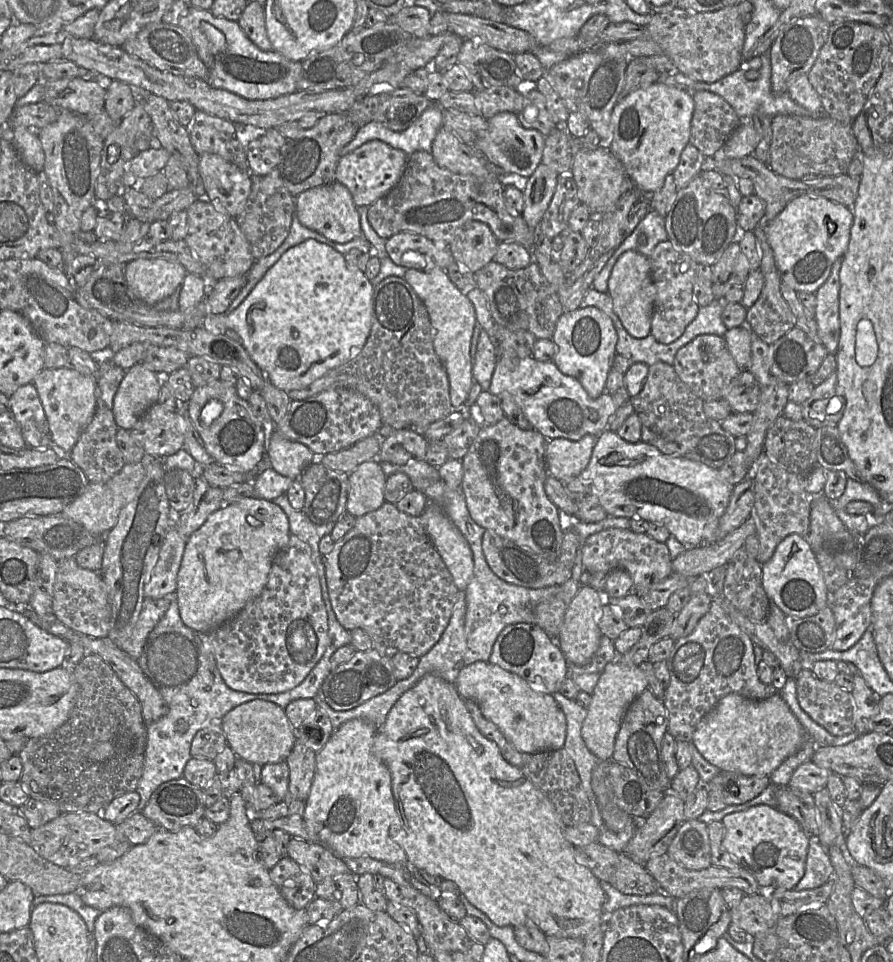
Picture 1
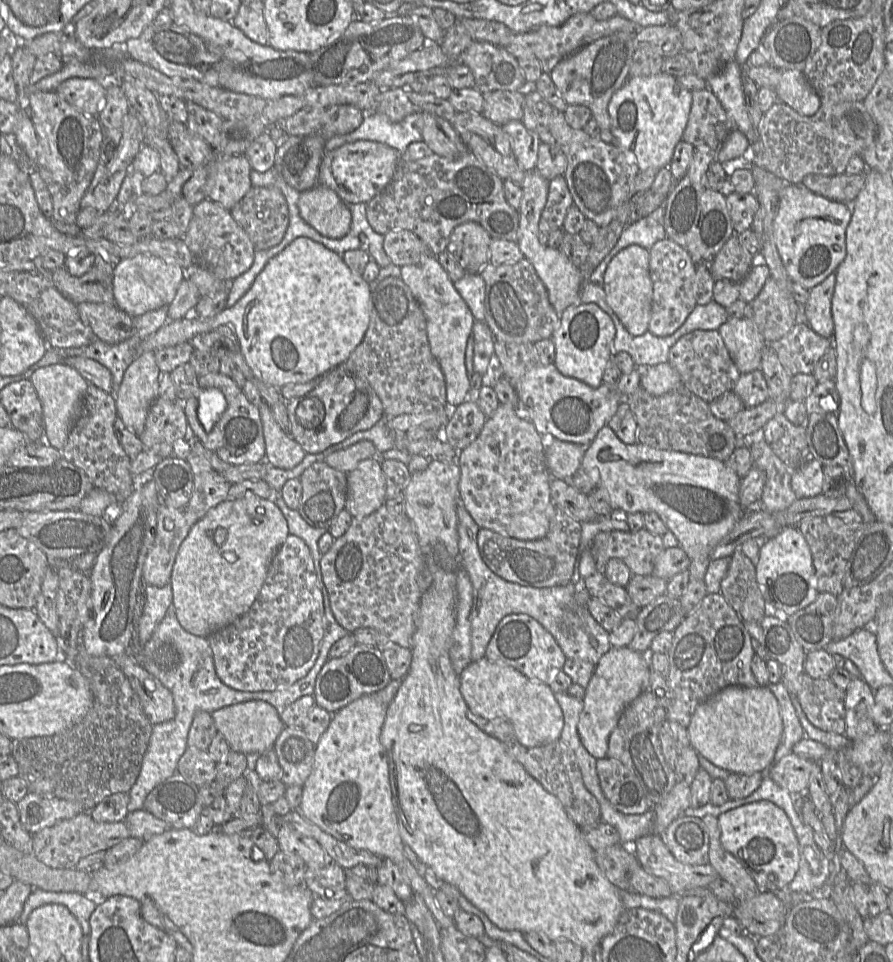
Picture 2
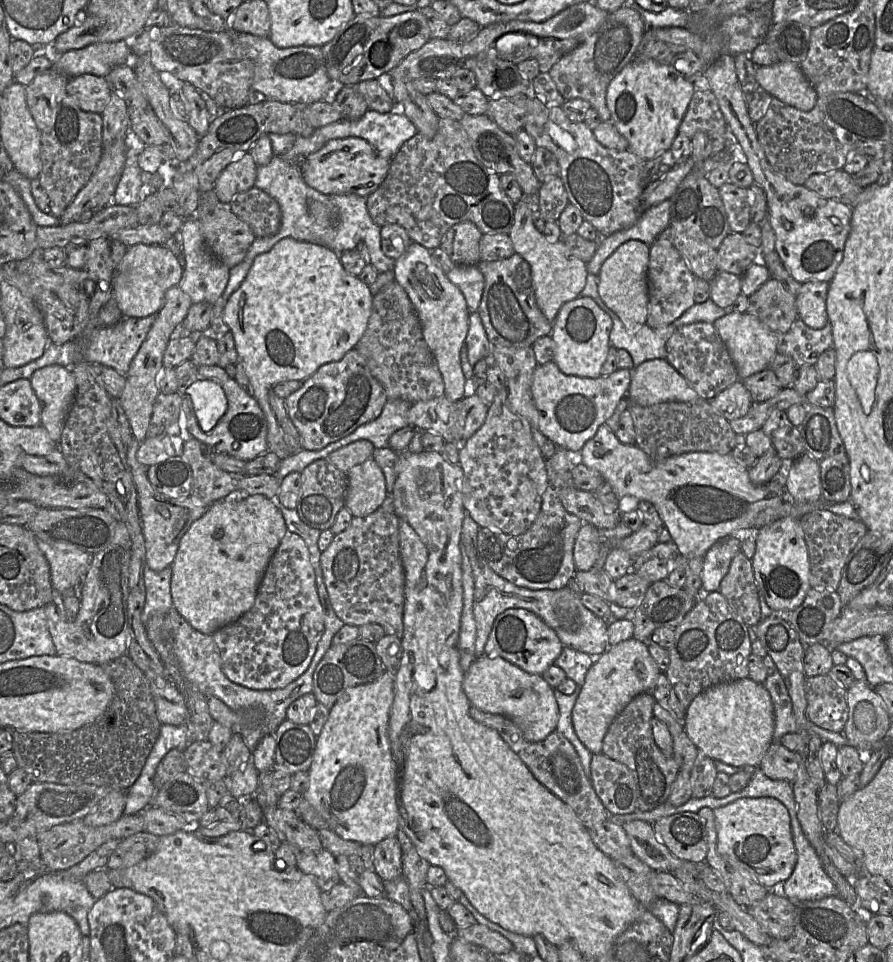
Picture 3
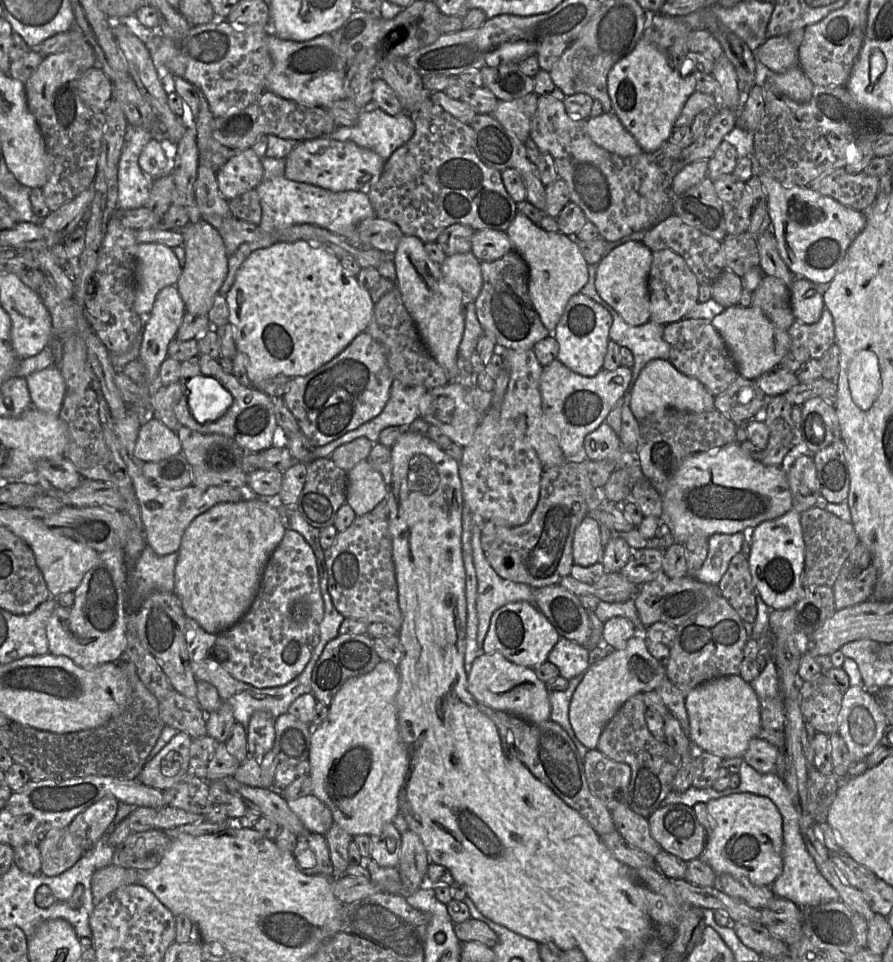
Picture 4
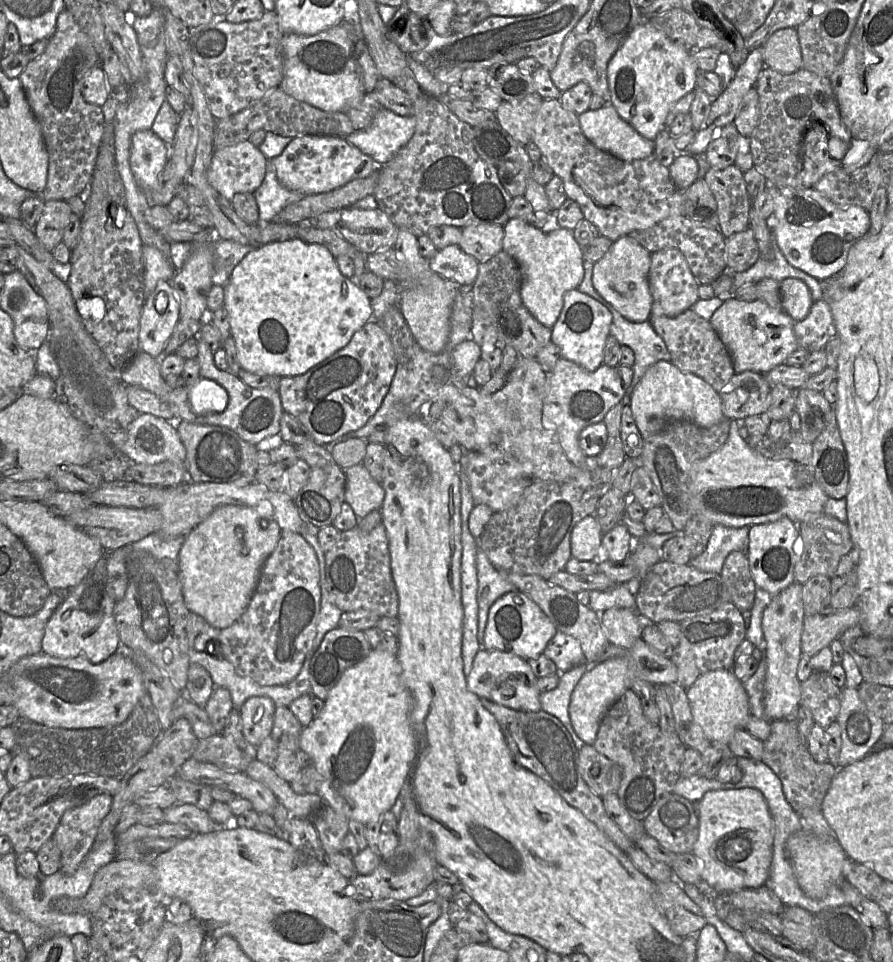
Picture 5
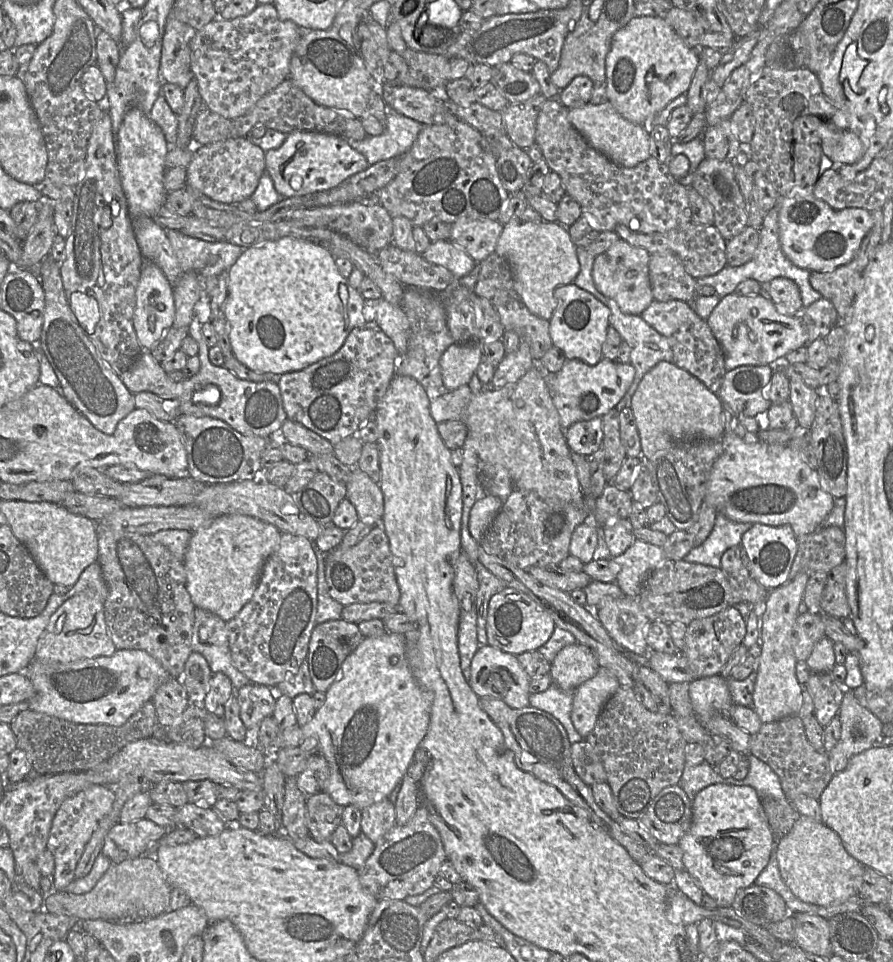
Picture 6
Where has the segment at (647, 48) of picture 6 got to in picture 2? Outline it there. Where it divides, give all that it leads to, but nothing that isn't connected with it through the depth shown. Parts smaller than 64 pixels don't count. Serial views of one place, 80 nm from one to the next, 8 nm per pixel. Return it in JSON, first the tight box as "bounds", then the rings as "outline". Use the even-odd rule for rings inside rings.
{"bounds":[608,72,692,171],"outline":[[[660,72],[652,76],[629,77],[608,105],[615,144],[636,157],[640,171],[669,166],[676,145],[683,139],[692,101],[692,92],[672,75]]]}

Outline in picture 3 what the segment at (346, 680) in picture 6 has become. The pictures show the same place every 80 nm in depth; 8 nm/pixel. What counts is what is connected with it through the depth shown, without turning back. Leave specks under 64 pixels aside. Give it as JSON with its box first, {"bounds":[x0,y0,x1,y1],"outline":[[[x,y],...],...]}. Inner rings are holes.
{"bounds":[304,670,399,846],"outline":[[[385,670],[381,677],[373,682],[360,684],[346,689],[341,697],[336,701],[334,706],[330,709],[327,722],[325,723],[321,734],[317,737],[314,757],[309,770],[309,787],[304,793],[304,799],[308,801],[324,818],[324,820],[328,823],[328,829],[334,831],[344,840],[356,841],[361,844],[375,846],[387,837],[397,836],[399,827],[399,810],[396,804],[396,762],[393,757],[389,738],[389,721],[394,696],[395,675],[387,670]]]}

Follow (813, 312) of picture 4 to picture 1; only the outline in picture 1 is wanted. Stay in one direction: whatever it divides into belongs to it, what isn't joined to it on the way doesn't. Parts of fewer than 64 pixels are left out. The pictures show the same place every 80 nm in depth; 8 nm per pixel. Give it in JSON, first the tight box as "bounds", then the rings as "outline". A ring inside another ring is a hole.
{"bounds":[816,257,843,356],"outline":[[[843,257],[837,259],[825,283],[816,291],[816,312],[818,336],[830,354],[836,356],[840,338],[839,292],[840,269]]]}

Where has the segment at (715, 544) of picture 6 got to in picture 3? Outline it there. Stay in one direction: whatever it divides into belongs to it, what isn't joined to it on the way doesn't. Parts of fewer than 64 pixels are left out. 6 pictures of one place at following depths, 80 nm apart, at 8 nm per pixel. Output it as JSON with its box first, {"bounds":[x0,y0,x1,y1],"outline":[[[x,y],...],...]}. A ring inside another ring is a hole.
{"bounds":[701,535,741,593],"outline":[[[731,535],[718,540],[704,556],[701,580],[703,593],[719,590],[721,580],[729,571],[733,557],[740,551],[741,536]]]}

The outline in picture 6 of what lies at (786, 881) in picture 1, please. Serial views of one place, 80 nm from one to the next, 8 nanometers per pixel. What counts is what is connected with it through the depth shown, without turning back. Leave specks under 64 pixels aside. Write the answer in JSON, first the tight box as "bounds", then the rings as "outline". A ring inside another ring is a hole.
{"bounds":[678,785,773,908],"outline":[[[709,785],[694,796],[692,811],[692,824],[678,843],[683,851],[685,870],[698,880],[703,891],[715,899],[719,908],[728,908],[738,890],[753,885],[767,866],[772,852],[773,831],[756,789],[748,785]]]}

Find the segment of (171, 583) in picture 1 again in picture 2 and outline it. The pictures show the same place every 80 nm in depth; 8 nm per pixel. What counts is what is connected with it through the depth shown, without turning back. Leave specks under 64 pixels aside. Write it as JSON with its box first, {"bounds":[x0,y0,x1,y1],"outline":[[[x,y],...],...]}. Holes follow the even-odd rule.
{"bounds":[143,503,198,587],"outline":[[[160,503],[157,510],[155,541],[143,567],[146,585],[163,587],[170,582],[178,550],[191,527],[198,522],[196,515]]]}

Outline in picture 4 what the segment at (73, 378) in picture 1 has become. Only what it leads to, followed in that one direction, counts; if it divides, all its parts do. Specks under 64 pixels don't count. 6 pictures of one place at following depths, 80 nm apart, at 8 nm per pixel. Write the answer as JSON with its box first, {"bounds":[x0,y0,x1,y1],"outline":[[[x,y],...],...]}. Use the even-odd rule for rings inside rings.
{"bounds":[26,365,66,415],"outline":[[[52,365],[26,377],[32,405],[52,415],[59,415],[66,383],[58,366]]]}

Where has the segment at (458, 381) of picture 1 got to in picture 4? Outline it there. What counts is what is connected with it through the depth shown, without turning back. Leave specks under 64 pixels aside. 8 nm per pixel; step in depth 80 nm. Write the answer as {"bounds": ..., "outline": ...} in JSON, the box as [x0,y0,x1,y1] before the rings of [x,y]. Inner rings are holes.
{"bounds":[393,236,466,383],"outline":[[[416,236],[401,238],[393,255],[397,274],[395,284],[429,354],[445,370],[449,383],[454,382],[460,373],[457,360],[465,328],[466,296],[460,287],[446,280],[440,265],[430,259],[424,244]]]}

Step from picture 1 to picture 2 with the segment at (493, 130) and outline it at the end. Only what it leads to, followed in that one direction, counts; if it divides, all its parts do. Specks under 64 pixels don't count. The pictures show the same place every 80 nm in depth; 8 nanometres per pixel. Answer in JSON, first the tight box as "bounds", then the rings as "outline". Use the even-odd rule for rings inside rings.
{"bounds":[502,120,541,171],"outline":[[[511,120],[502,126],[509,137],[512,151],[519,166],[525,171],[535,170],[538,150],[541,144],[539,135],[527,129],[519,120]]]}

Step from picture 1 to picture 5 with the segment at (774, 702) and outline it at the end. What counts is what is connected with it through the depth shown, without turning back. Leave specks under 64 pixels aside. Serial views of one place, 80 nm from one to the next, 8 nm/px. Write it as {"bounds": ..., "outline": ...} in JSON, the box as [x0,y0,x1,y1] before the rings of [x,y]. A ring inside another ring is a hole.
{"bounds":[687,670,751,744],"outline":[[[713,670],[701,675],[687,689],[693,718],[711,742],[729,744],[737,729],[744,729],[751,714],[749,697],[732,670]]]}

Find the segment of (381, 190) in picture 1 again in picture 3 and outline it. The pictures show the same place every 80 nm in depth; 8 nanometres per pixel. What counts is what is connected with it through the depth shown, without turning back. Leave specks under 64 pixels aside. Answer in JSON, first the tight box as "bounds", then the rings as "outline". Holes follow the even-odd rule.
{"bounds":[300,137,391,197],"outline":[[[358,137],[332,139],[320,150],[308,155],[300,165],[304,181],[324,194],[357,194],[367,197],[385,180],[391,158]]]}

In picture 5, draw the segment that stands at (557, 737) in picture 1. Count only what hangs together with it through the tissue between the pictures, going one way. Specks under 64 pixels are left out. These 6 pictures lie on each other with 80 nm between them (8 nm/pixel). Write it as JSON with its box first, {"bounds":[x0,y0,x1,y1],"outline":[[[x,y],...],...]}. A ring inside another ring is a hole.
{"bounds":[467,648,542,712],"outline":[[[481,648],[467,676],[467,687],[478,697],[486,698],[505,707],[519,711],[538,712],[542,708],[541,691],[537,687],[537,679],[527,660],[515,654]]]}

